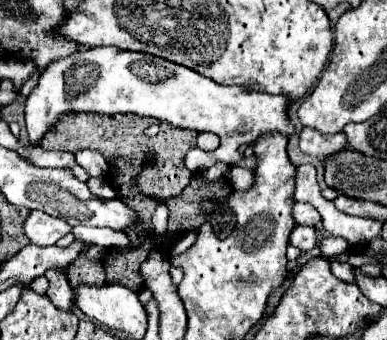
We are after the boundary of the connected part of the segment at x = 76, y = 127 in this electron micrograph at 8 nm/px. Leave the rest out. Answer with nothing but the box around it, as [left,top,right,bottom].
[40,114,196,198]

